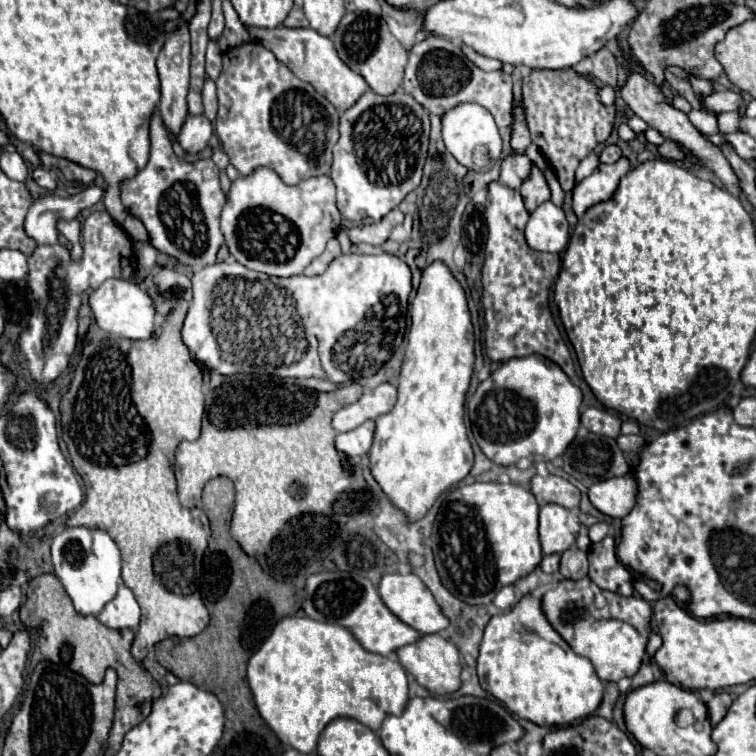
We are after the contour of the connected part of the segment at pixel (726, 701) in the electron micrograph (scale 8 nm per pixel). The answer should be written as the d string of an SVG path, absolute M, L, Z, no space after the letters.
M717 692L713 694L713 698L707 702L707 710L709 710L709 720L711 726L717 726L721 722L721 718L725 716L729 704L735 700L735 694L731 692Z

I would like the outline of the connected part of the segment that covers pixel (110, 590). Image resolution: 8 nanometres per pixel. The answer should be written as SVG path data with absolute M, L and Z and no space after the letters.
M67 526L53 536L51 562L55 576L61 580L65 592L73 600L77 614L97 616L101 608L115 596L121 582L121 554L113 538L103 530L91 530L83 526Z

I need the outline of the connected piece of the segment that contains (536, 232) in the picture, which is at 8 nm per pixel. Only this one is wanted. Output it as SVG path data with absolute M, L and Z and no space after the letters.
M551 200L543 202L525 226L525 240L533 250L561 252L569 240L569 226L565 212Z

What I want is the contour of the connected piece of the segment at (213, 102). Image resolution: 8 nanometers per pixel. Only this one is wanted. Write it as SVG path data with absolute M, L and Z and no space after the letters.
M205 84L203 86L203 106L205 106L205 116L213 122L217 116L217 96L215 96L215 84Z

